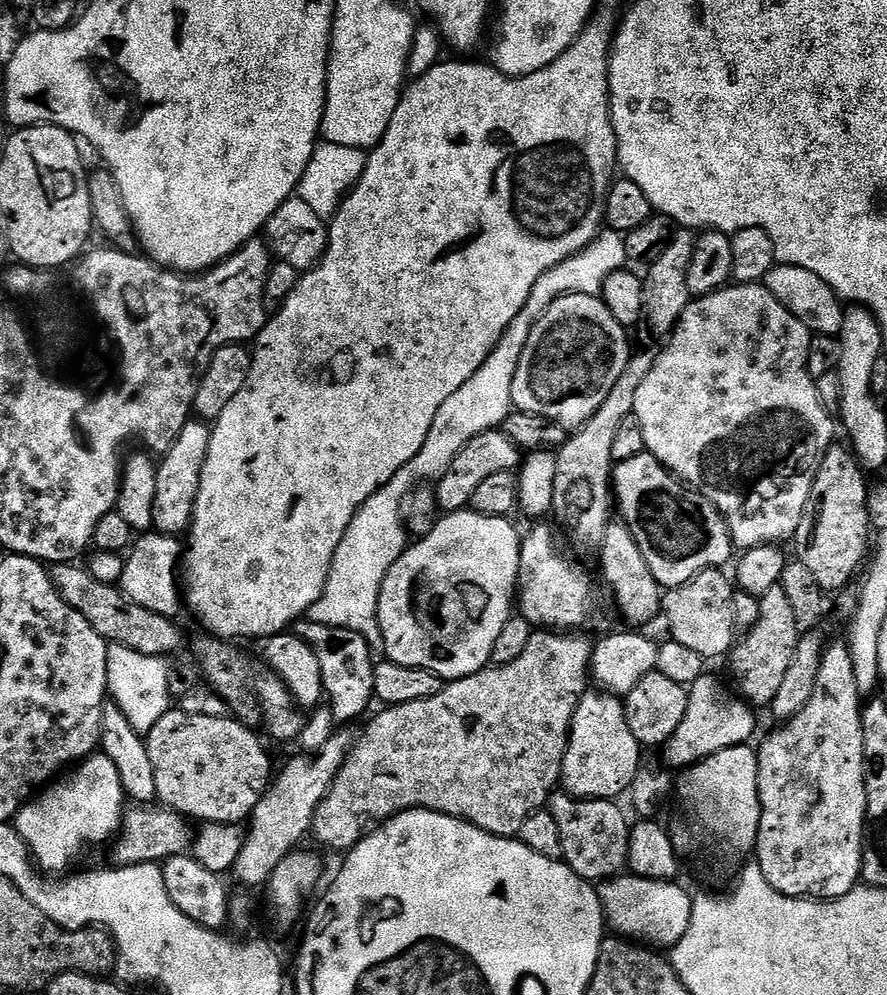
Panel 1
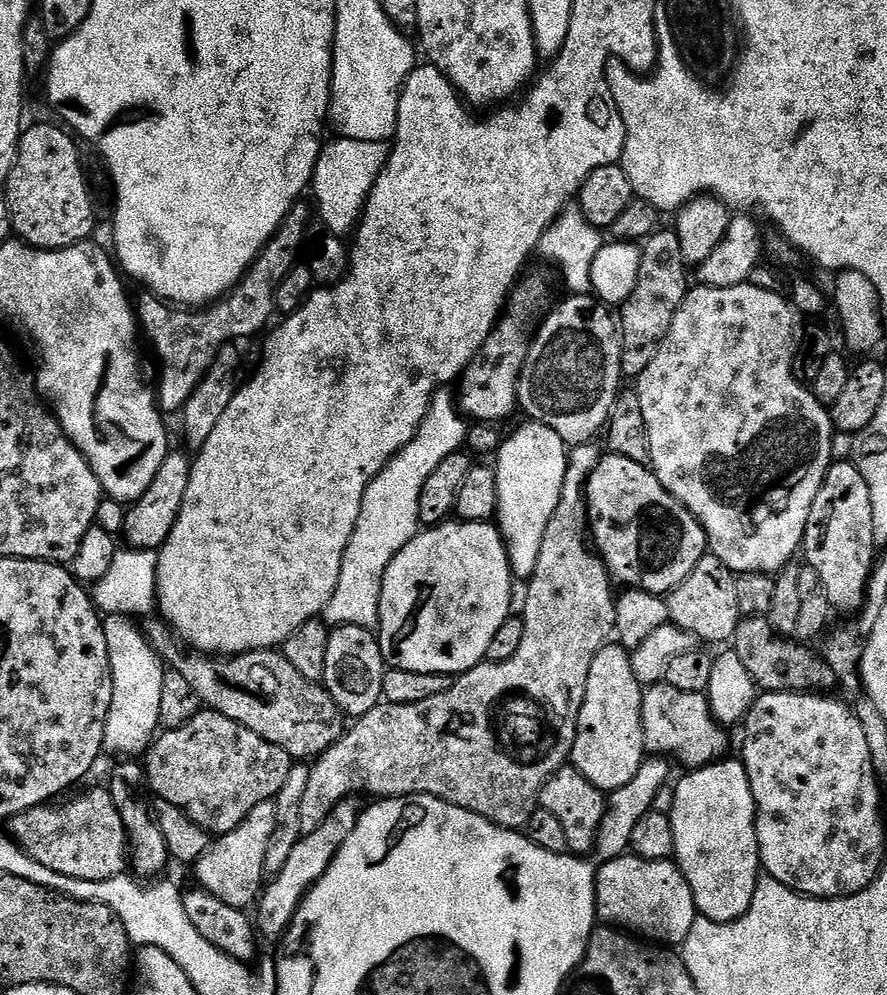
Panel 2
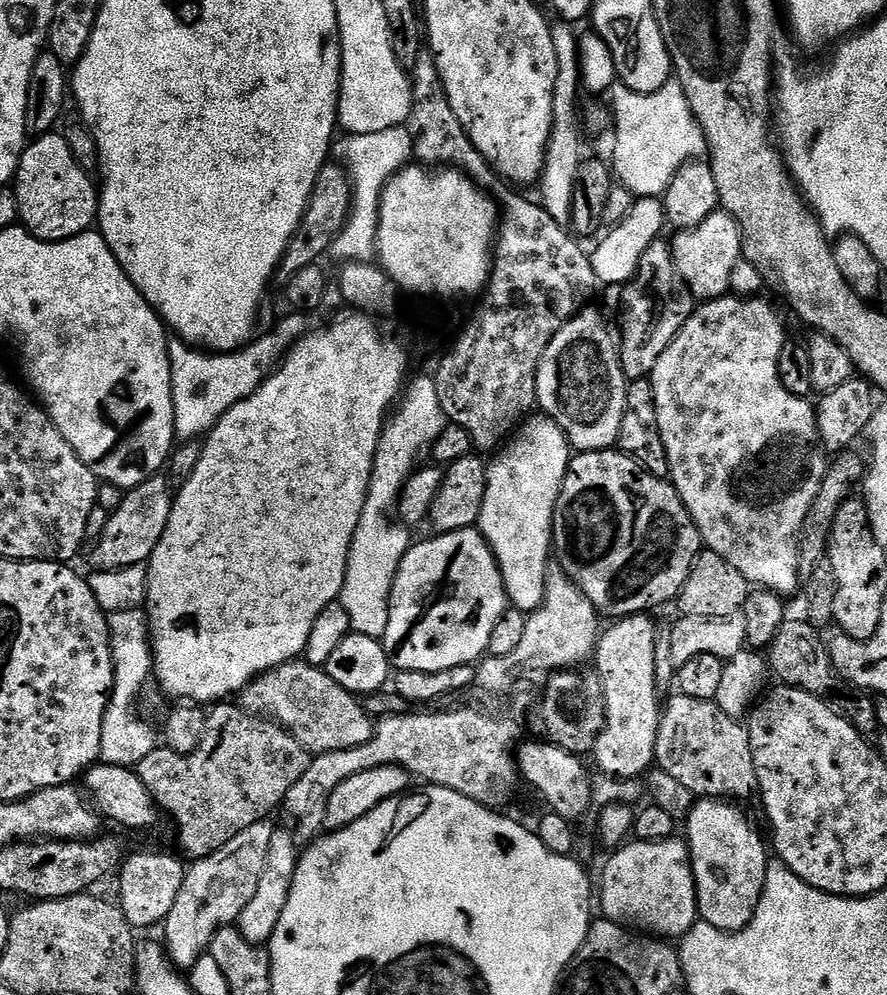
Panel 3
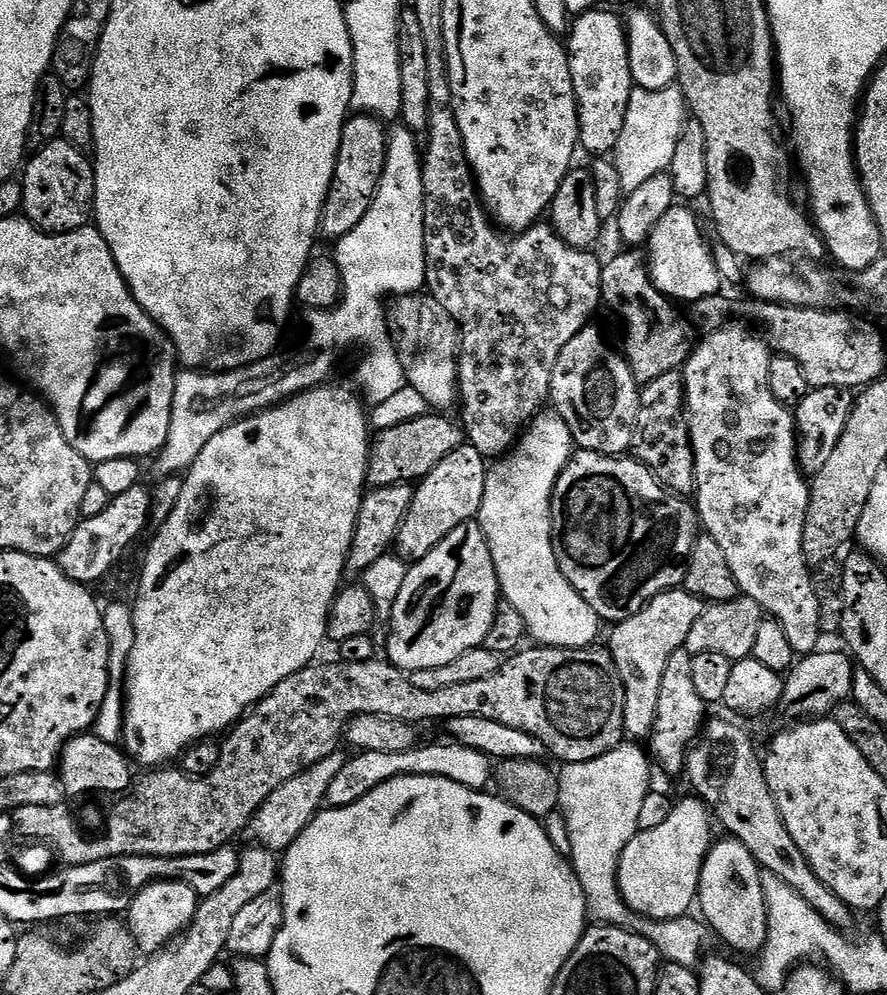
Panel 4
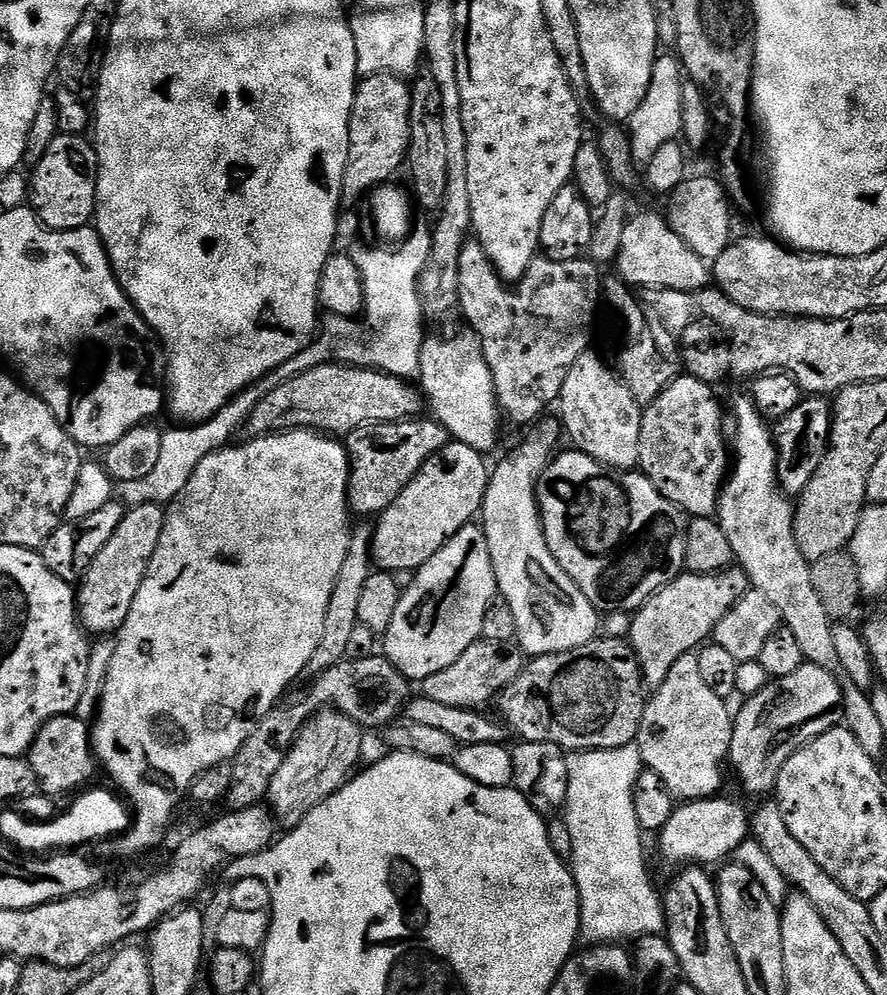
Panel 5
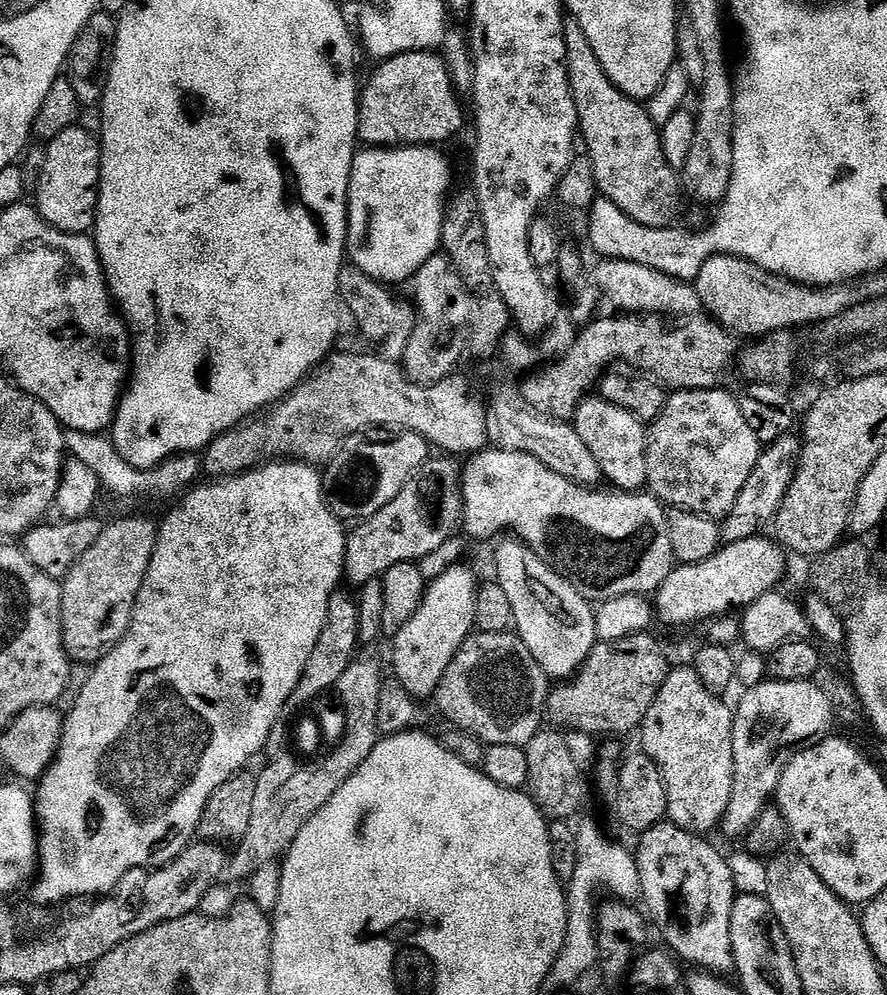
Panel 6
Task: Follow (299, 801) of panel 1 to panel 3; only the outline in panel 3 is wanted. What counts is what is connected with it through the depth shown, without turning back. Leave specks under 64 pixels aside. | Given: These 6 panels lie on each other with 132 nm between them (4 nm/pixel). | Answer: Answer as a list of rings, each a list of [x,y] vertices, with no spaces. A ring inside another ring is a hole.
[[[271,819],[254,822],[254,826],[246,826],[242,834],[230,838],[226,846],[218,846],[214,854],[203,856],[200,860],[192,860],[187,865],[182,890],[178,890],[178,898],[174,898],[174,906],[162,925],[162,943],[167,951],[168,959],[181,970],[192,970],[196,967],[197,960],[207,953],[210,938],[219,928],[235,925],[242,914],[242,909],[250,903],[258,891],[258,881],[262,879],[262,866],[266,866],[266,853],[270,846],[270,838],[274,824]]]

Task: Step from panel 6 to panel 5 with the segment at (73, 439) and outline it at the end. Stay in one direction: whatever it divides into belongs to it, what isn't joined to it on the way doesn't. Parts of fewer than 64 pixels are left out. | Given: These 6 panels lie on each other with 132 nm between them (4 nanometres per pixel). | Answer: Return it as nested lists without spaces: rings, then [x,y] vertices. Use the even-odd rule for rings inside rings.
[[[269,374],[263,380],[257,380],[256,383],[251,384],[249,388],[243,388],[229,404],[222,406],[222,410],[218,410],[201,424],[176,426],[180,428],[172,428],[168,433],[165,431],[160,437],[160,453],[154,470],[150,470],[150,474],[146,474],[146,478],[141,480],[134,482],[121,480],[115,485],[114,492],[120,503],[128,508],[137,508],[139,504],[168,506],[175,502],[178,494],[186,490],[186,482],[190,482],[194,470],[198,470],[198,462],[202,462],[202,458],[214,454],[219,448],[225,447],[231,441],[228,439],[239,428],[241,431],[254,406],[262,398],[266,398],[266,394],[270,394],[270,390],[277,383],[277,377]]]

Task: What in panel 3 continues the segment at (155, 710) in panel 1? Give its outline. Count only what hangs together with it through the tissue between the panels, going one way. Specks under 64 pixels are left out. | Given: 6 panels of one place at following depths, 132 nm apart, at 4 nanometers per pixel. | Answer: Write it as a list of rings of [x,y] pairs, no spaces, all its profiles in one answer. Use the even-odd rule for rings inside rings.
[[[140,608],[107,613],[108,633],[112,639],[114,686],[108,699],[108,709],[102,722],[100,760],[105,764],[135,769],[158,747],[158,728],[144,717],[144,691],[153,679],[152,641],[148,617]]]

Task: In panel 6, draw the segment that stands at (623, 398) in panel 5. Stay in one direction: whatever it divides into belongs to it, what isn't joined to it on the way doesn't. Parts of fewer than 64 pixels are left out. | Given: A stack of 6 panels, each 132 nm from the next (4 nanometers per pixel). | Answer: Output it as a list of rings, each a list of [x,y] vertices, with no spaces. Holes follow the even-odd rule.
[[[592,394],[576,408],[574,427],[578,430],[578,438],[586,442],[590,454],[598,458],[603,479],[613,489],[638,492],[647,485],[645,421],[634,418],[630,410],[622,410],[622,406],[612,406],[600,395]]]

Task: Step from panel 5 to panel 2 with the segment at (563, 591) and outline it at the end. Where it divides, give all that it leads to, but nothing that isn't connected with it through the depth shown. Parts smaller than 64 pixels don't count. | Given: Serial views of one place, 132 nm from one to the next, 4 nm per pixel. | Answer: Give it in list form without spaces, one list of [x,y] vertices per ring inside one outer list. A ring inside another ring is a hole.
[[[524,422],[513,436],[509,435],[495,453],[494,467],[498,478],[498,506],[495,519],[498,521],[500,538],[508,550],[508,565],[512,567],[513,577],[531,578],[534,566],[538,566],[538,546],[542,546],[542,537],[546,534],[546,526],[550,522],[550,514],[554,514],[554,506],[558,506],[558,498],[562,494],[562,482],[566,478],[569,445],[564,443],[558,433],[550,430],[550,426],[535,422]]]

